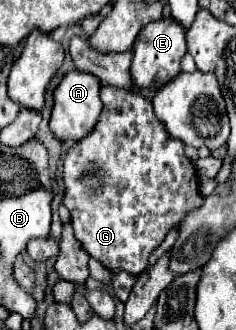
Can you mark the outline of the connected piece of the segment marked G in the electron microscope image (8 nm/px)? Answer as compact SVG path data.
M102 88L102 90L100 90L100 98L102 98L104 108L102 108L102 118L98 118L98 126L94 126L94 130L92 130L86 138L82 138L82 142L76 142L76 144L70 148L70 152L66 154L66 158L64 158L62 180L64 180L64 188L66 188L66 190L64 190L62 204L70 210L76 240L82 244L82 250L84 250L90 258L98 260L104 268L108 268L108 270L112 270L112 272L124 270L124 272L130 272L130 274L140 274L140 272L144 272L152 250L162 244L162 240L164 240L164 236L168 234L170 226L178 224L190 210L196 210L196 208L204 202L204 198L198 194L196 168L194 168L194 164L186 158L186 154L184 154L184 144L178 142L178 140L174 140L174 138L170 138L170 136L166 134L166 128L158 122L156 114L154 114L154 108L152 108L152 102L150 102L148 98L144 98L140 92L120 90L120 88Z

